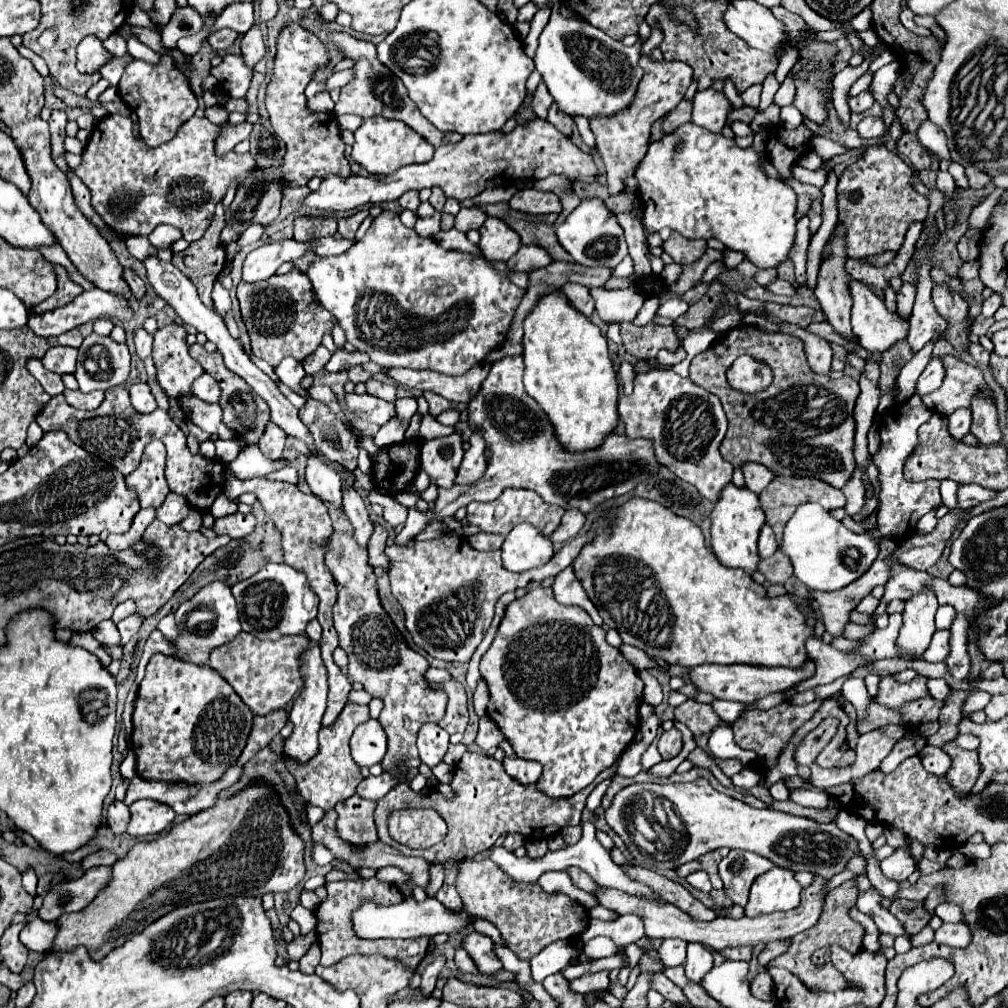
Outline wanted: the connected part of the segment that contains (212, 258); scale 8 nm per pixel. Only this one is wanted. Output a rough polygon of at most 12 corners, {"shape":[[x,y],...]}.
{"shape":[[224,208],[198,242],[172,264],[192,278],[200,300],[214,308],[212,286],[226,264],[220,246]]}

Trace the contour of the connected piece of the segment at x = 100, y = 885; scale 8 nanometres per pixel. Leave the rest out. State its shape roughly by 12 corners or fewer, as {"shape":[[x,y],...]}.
{"shape":[[110,866],[54,884],[38,910],[42,920],[86,908],[112,878]]}

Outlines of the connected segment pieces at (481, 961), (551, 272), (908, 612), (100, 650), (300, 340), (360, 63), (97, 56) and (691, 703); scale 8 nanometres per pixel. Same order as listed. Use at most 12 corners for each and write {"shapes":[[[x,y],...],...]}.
{"shapes":[[[478,932],[464,938],[464,950],[482,974],[503,968],[494,942]],[[552,262],[528,272],[528,290],[506,340],[522,340],[522,320],[540,296],[578,282],[604,286],[610,270]],[[924,588],[906,602],[900,646],[924,652],[930,644],[936,594]],[[92,632],[74,634],[70,644],[80,644],[96,654],[104,666],[112,662]],[[300,270],[242,280],[252,354],[302,362],[334,324]],[[326,30],[354,62],[336,114],[406,122],[432,146],[458,142],[440,132],[408,98],[402,80],[376,56],[376,46]],[[96,36],[78,46],[78,70],[98,72],[114,56]],[[686,700],[674,720],[686,724],[700,748],[720,718],[708,704]]]}

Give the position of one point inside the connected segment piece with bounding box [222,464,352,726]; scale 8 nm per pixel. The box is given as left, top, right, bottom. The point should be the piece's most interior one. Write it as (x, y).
(303, 520)

